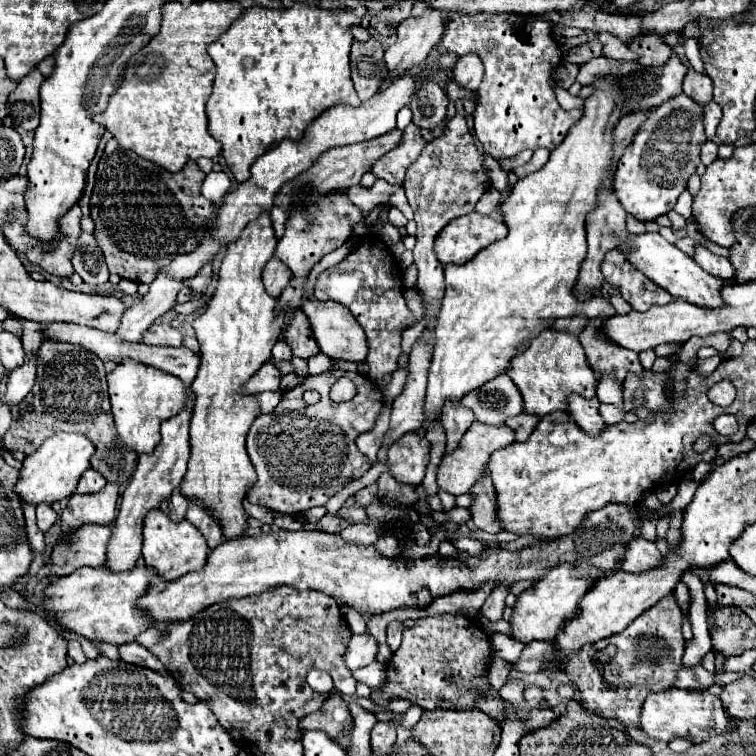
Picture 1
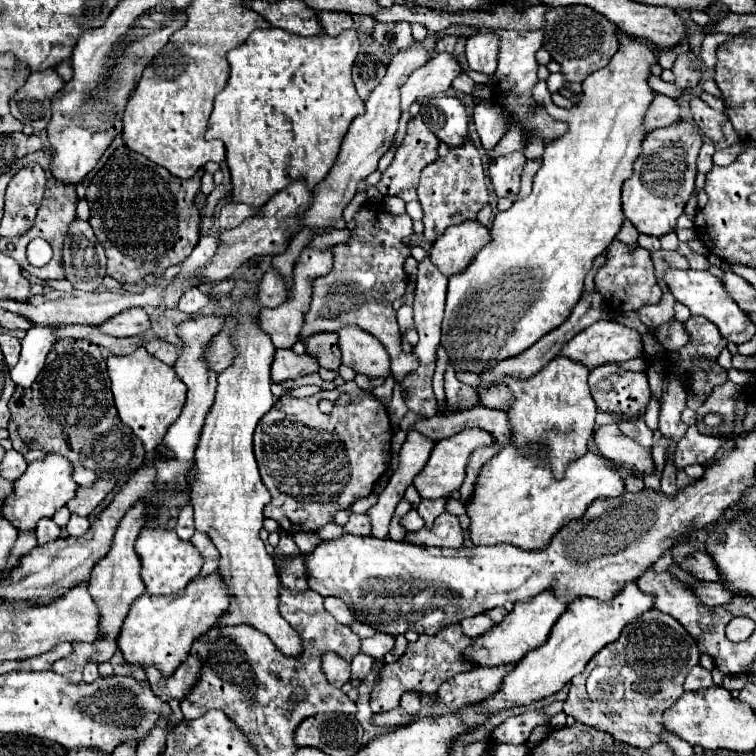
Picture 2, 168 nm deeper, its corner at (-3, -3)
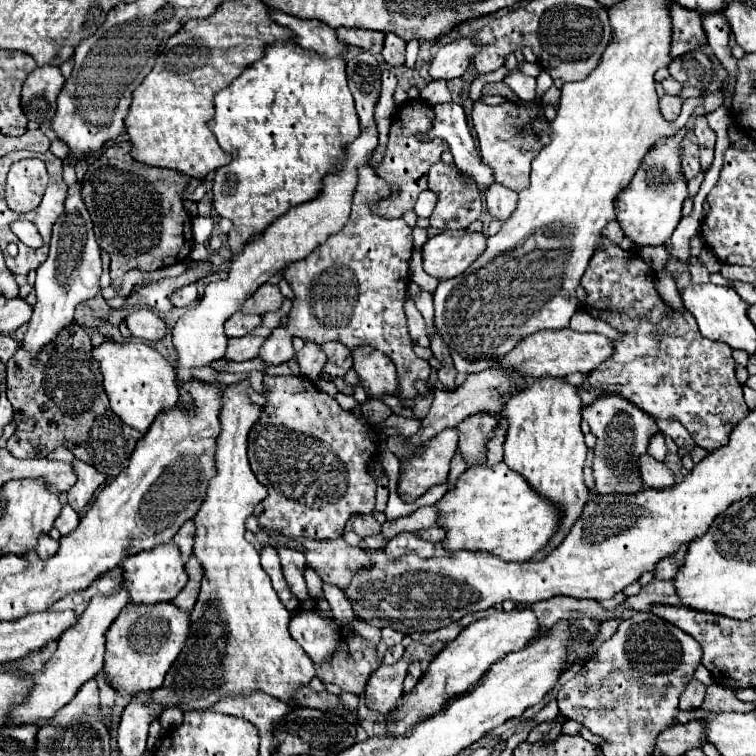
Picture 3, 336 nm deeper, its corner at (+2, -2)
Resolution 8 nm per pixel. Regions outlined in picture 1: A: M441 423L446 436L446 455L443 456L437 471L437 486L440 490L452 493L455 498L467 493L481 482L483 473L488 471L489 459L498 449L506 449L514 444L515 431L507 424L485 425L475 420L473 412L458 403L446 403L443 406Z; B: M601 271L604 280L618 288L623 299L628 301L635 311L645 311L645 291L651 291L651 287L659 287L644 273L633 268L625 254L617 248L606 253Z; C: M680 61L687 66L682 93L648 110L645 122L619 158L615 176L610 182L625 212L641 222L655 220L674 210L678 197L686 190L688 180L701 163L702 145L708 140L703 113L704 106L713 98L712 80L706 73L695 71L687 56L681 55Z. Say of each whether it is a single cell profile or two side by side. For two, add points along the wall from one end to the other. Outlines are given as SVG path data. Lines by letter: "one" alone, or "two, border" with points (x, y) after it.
A: two, border (475, 420), (466, 429), (454, 451), (446, 454)
B: one
C: two, border (682, 92), (688, 94), (703, 106)

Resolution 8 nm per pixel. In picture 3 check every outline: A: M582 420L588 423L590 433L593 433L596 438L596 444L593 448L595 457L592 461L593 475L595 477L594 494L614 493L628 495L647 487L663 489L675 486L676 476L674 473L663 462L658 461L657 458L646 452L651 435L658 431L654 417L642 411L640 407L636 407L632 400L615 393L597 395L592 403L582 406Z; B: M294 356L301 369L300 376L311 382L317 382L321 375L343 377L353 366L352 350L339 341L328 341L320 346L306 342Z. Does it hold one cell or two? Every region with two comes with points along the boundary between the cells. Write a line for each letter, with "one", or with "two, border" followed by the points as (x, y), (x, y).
A: two, border (645, 452), (636, 461), (639, 477), (645, 487)
B: two, border (320, 345), (326, 357), (323, 365), (323, 374)

